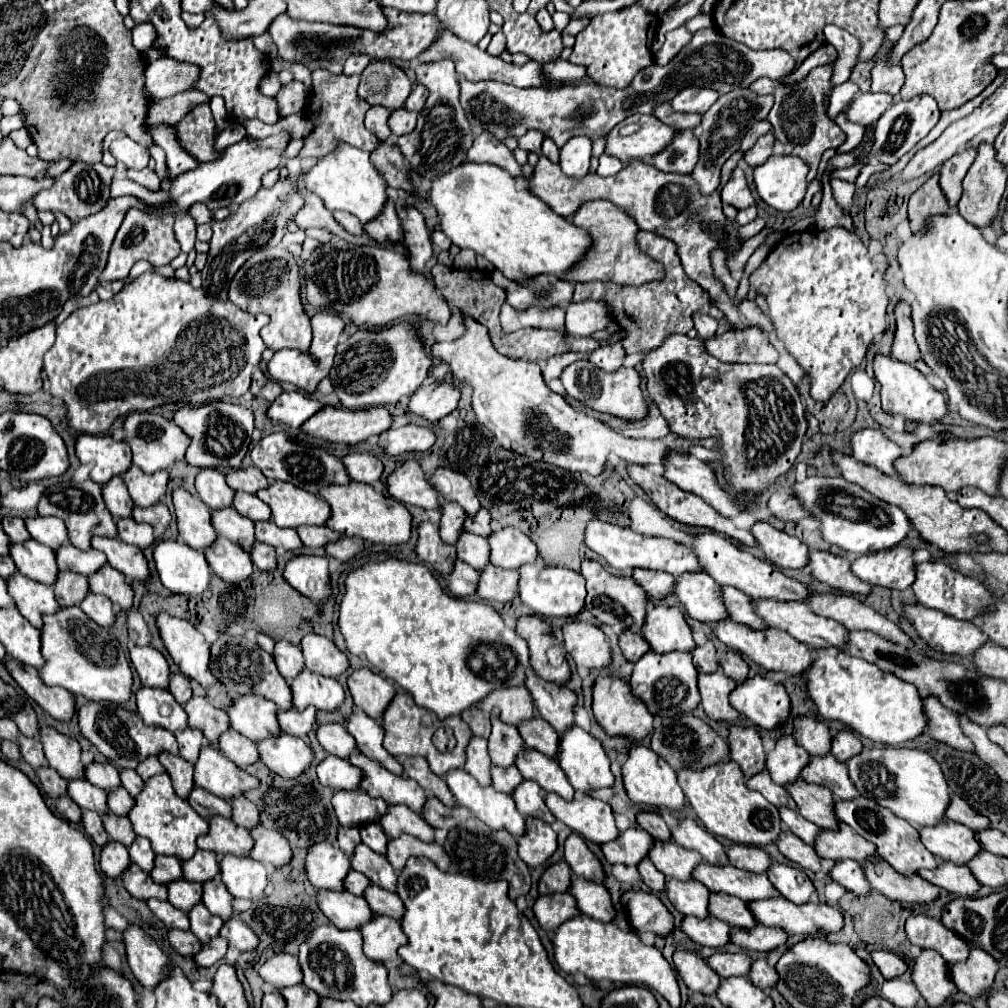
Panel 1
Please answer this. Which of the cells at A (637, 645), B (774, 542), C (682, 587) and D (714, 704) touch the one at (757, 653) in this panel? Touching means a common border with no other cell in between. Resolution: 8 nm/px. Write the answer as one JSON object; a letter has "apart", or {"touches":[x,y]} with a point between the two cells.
{"A":"apart","B":"apart","C":{"touches":[717,620]},"D":"apart"}

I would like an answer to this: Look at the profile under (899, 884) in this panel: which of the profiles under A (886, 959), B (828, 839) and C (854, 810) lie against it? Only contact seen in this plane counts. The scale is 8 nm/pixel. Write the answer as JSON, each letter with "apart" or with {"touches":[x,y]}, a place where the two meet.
{"A":"apart","B":{"touches":[868,859]},"C":{"touches":[895,869]}}

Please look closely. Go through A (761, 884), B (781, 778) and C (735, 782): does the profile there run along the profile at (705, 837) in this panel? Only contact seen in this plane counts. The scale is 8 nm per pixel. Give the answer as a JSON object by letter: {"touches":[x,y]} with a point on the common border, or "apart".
{"A":{"touches":[713,864]},"B":"apart","C":{"touches":[704,826]}}

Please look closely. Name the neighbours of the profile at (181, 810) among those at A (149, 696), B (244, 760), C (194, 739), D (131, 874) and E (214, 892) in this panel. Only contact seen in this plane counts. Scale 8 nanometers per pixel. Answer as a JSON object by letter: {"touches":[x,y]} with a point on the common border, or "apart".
{"A":"apart","B":"apart","C":"apart","D":"apart","E":"apart"}

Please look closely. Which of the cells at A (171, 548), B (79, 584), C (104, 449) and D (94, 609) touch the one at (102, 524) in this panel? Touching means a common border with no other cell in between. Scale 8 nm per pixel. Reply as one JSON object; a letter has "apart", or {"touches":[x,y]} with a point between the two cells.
{"A":"apart","B":"apart","C":{"touches":[95,482]},"D":"apart"}

